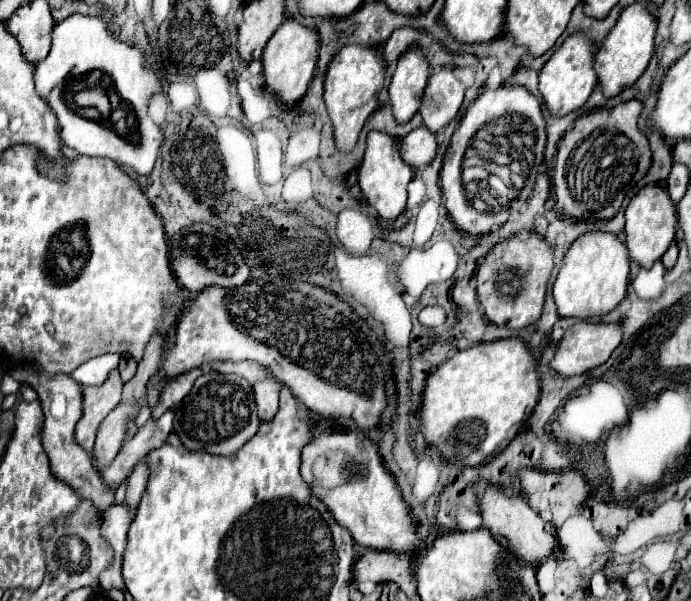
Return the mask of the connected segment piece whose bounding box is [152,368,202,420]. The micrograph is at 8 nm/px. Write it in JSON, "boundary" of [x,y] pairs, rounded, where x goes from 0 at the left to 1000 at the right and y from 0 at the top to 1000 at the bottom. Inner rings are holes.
{"boundary":[[[284,612],[284,616],[278,616],[278,619],[269,619],[269,622],[258,626],[258,629],[249,629],[249,636],[240,636],[240,639],[237,639],[237,649],[234,649],[234,656],[232,656],[232,669],[229,669],[229,676],[220,682],[220,696],[229,699],[237,686],[243,686],[246,679],[252,679],[252,676],[275,652],[278,639],[284,636],[284,629],[287,629],[289,622],[292,622],[292,616]]]}

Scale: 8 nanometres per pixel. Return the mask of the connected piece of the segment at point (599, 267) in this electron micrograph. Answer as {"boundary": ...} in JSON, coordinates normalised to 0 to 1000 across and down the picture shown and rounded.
{"boundary":[[[848,386],[831,399],[816,426],[816,443],[802,469],[802,499],[810,526],[851,529],[889,516],[906,493],[912,429],[891,389]]]}

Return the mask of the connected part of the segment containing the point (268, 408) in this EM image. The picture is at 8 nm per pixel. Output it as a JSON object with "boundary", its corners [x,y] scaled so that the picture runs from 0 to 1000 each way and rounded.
{"boundary":[[[394,622],[370,636],[368,659],[370,659],[370,676],[373,676],[373,692],[376,699],[391,699],[402,686],[402,656],[405,656],[408,639],[397,632]]]}

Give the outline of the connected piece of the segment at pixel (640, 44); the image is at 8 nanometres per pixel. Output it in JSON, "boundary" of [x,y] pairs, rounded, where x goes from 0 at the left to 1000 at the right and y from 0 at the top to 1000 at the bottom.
{"boundary":[[[926,3],[903,13],[891,43],[874,63],[865,90],[863,90],[863,123],[865,136],[874,150],[877,163],[886,163],[906,146],[912,146],[938,113],[938,103],[946,90],[946,60],[949,60],[949,27],[935,17]]]}

